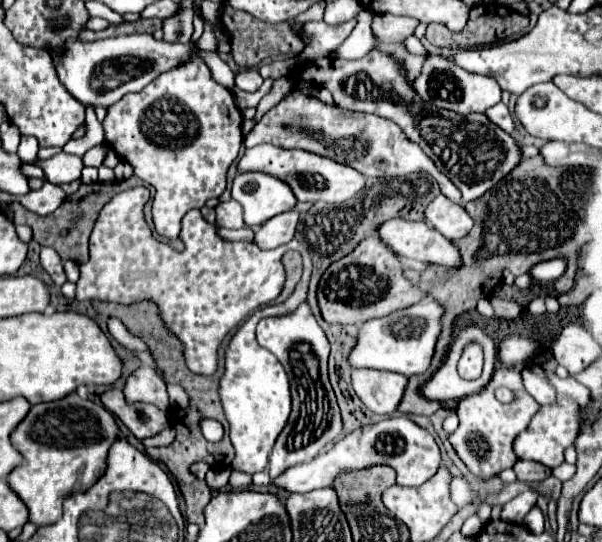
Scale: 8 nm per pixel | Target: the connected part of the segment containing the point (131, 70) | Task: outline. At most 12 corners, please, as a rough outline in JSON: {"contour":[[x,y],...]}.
{"contour":[[147,33],[69,39],[57,75],[83,105],[109,107],[193,51],[217,53],[197,43]]}

